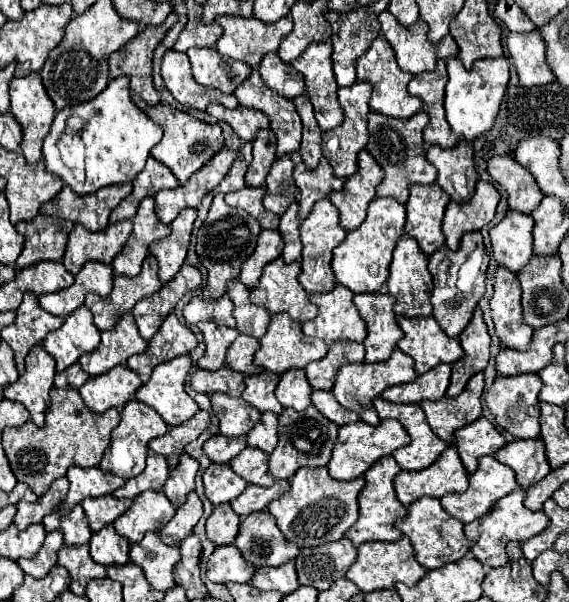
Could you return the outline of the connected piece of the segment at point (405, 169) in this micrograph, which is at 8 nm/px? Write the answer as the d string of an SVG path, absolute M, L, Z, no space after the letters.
M370 112L368 114L368 132L370 142L366 150L372 154L372 158L384 168L386 176L378 186L378 196L392 196L398 202L408 200L408 190L412 184L432 184L436 180L434 166L426 160L424 152L424 140L422 140L422 128L428 124L428 114L418 112L406 120L394 120L390 116Z

